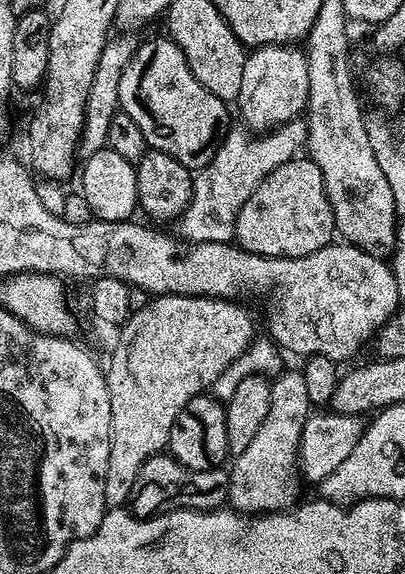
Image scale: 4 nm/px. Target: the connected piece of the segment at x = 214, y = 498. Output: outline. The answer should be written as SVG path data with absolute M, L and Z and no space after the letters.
M156 455L143 464L141 471L137 471L126 508L134 517L156 517L159 513L172 513L174 509L222 509L229 501L229 493L225 488L228 481L228 474L222 468L195 473L191 469L184 469L170 455Z

